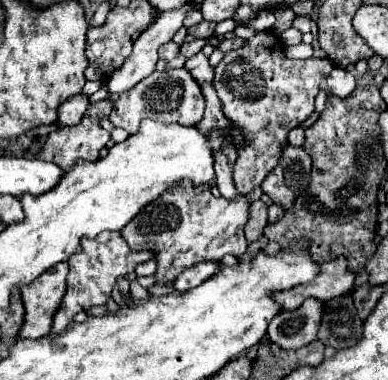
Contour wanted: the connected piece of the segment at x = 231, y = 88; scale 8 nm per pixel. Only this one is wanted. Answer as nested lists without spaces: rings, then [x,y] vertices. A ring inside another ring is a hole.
[[[271,30],[257,32],[247,38],[241,48],[223,56],[215,68],[215,90],[221,98],[223,114],[229,122],[237,124],[237,128],[245,128],[253,140],[251,148],[245,148],[235,162],[233,180],[241,194],[261,186],[265,176],[279,164],[289,130],[297,128],[309,114],[313,114],[313,100],[331,70],[333,62],[329,58],[287,58],[279,36]]]

